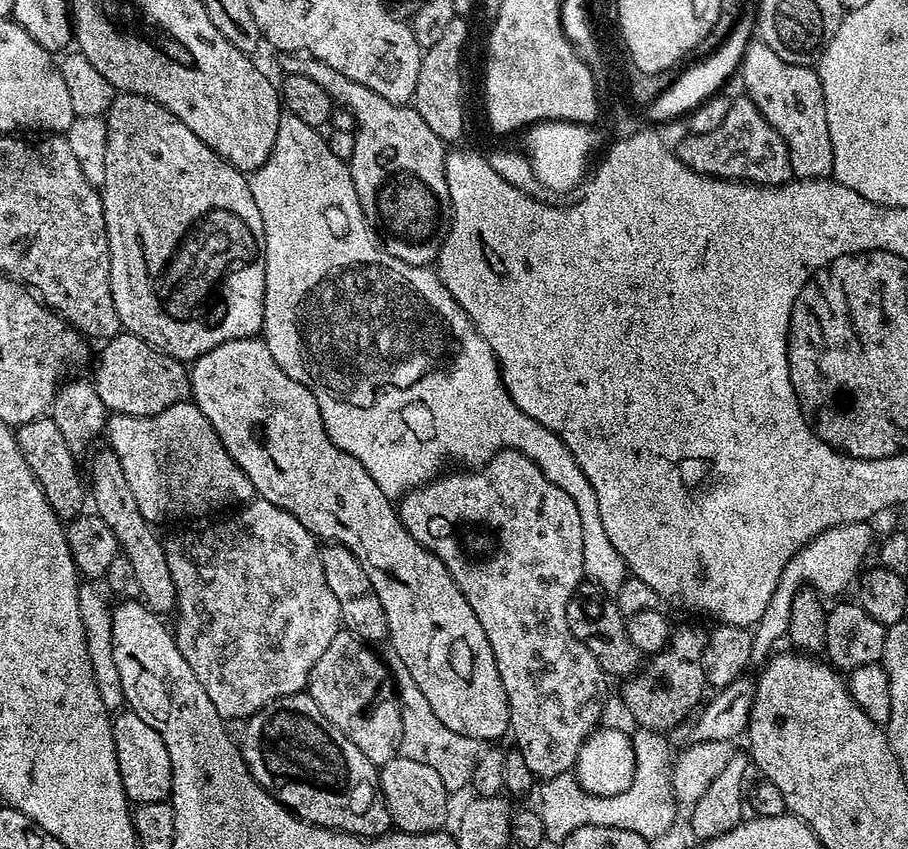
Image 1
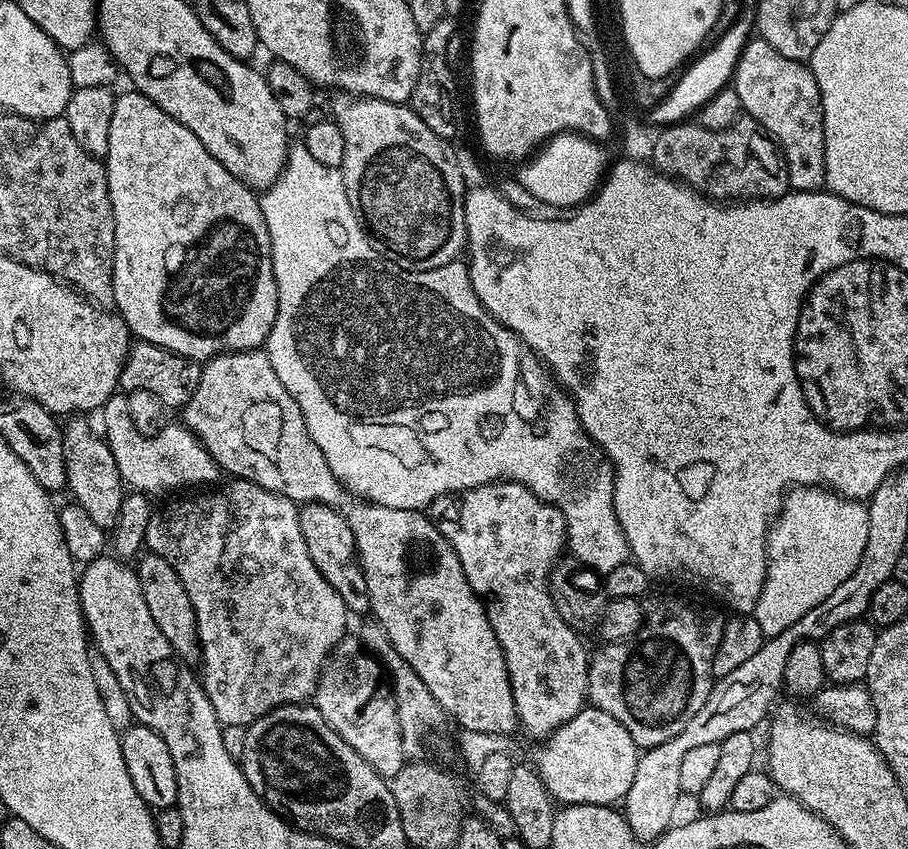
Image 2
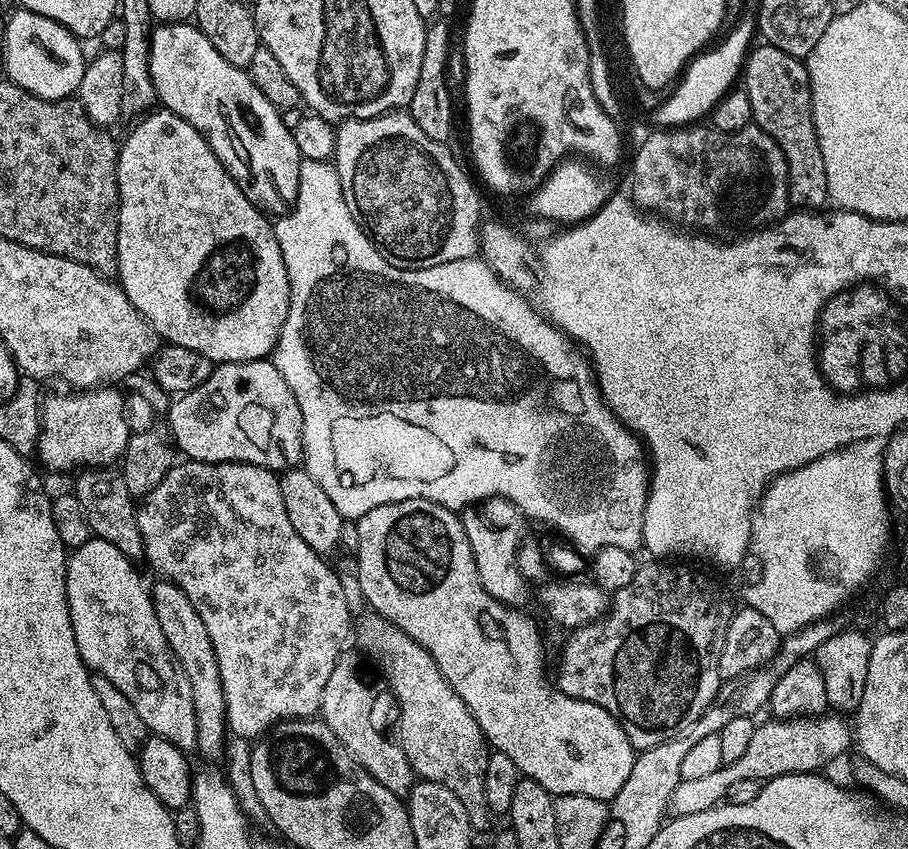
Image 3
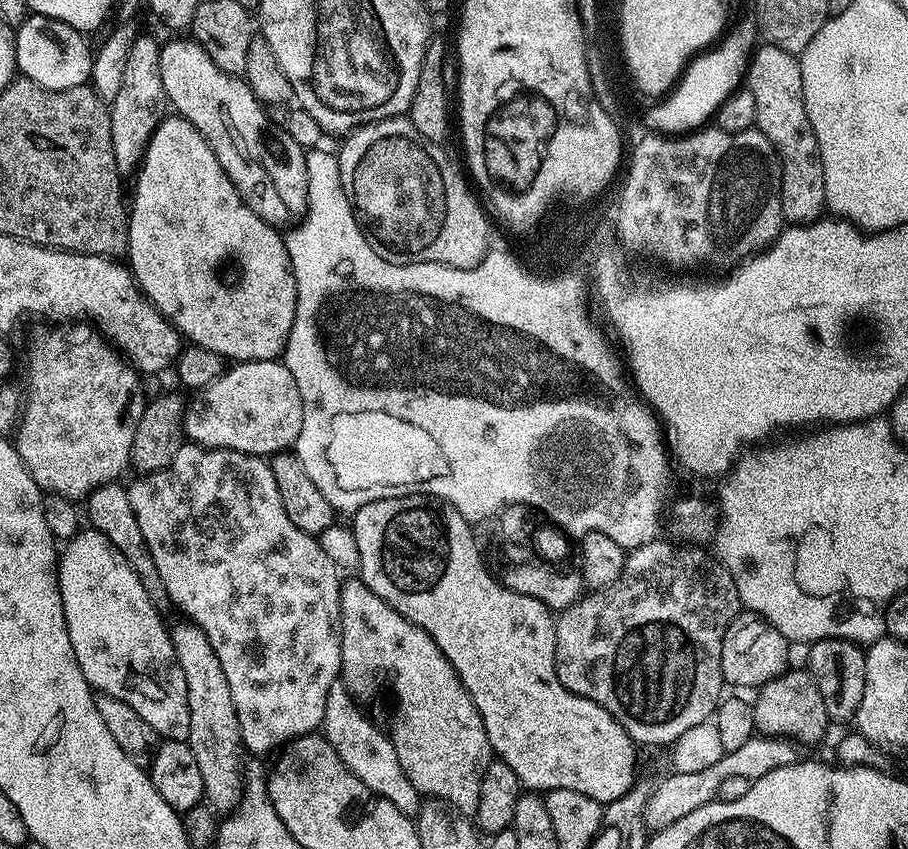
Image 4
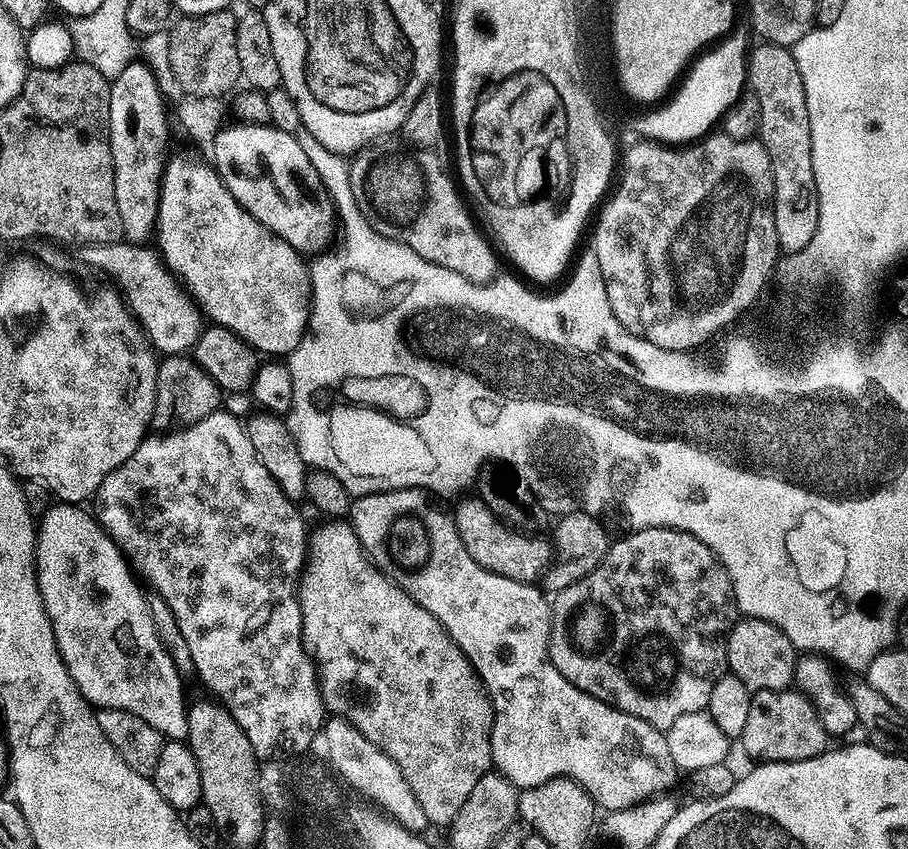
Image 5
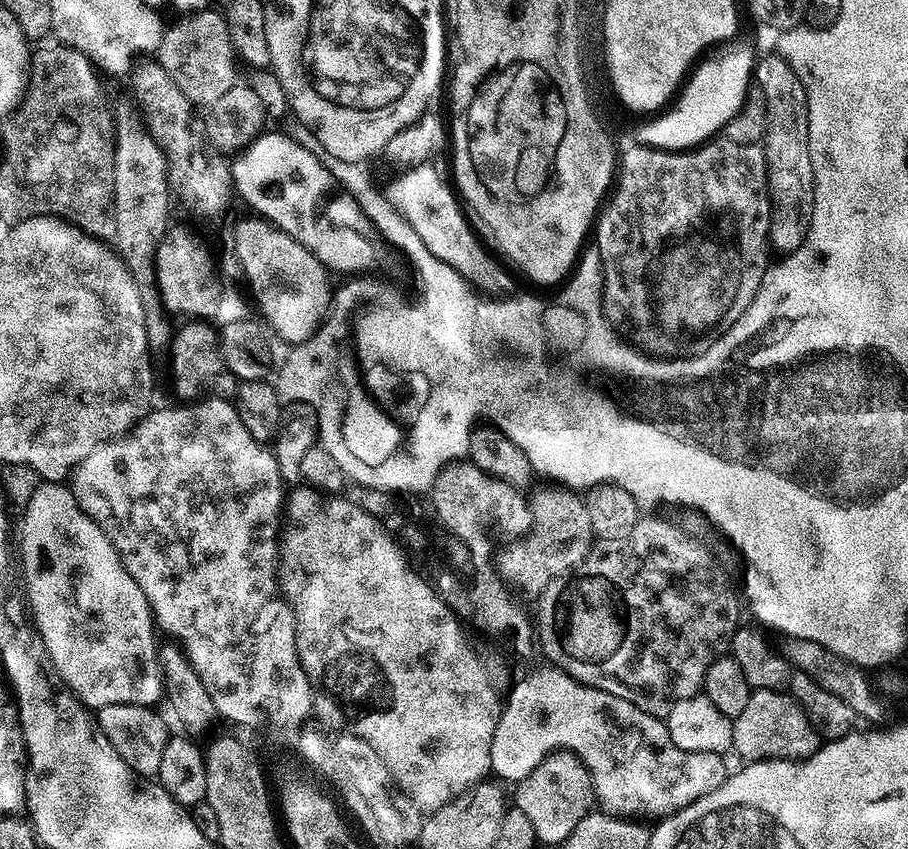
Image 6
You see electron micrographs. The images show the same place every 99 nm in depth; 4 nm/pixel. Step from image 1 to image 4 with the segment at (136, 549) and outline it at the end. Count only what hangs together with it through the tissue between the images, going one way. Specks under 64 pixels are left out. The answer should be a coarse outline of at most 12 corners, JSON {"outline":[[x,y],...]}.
{"outline":[[196,624],[171,625],[205,801],[232,812],[244,747],[230,682]]}

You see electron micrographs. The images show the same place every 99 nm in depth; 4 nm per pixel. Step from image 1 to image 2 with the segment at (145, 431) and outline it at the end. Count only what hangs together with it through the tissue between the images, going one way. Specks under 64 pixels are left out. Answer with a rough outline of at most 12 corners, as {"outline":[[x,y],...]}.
{"outline":[[128,396],[104,404],[102,435],[129,489],[192,490],[221,470],[183,423],[144,435]]}

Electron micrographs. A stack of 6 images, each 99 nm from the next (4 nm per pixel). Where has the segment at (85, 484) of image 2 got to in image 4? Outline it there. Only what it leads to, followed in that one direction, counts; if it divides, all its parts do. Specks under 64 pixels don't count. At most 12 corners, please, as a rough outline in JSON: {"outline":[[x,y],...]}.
{"outline":[[127,487],[86,497],[87,523],[110,538],[157,610],[171,609]]}

